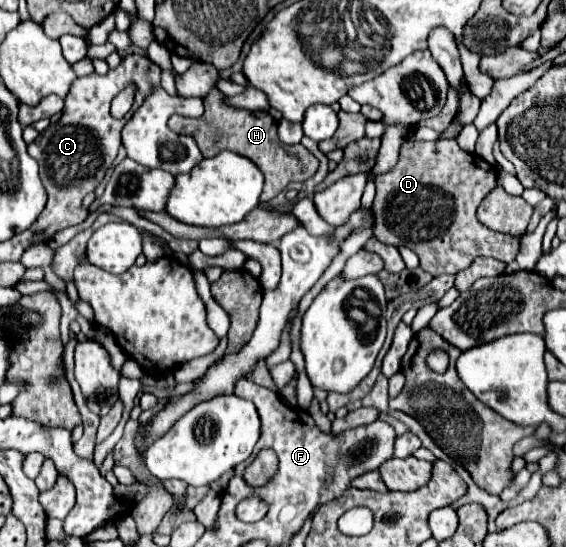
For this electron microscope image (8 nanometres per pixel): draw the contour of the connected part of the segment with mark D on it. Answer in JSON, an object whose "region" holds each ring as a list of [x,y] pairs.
{"region":[[[406,140],[396,166],[374,176],[374,236],[384,244],[414,250],[420,258],[420,268],[432,276],[458,274],[478,256],[510,264],[518,254],[520,238],[486,230],[476,218],[478,204],[492,190],[492,176],[496,176],[496,168],[462,150],[456,140]]]}

